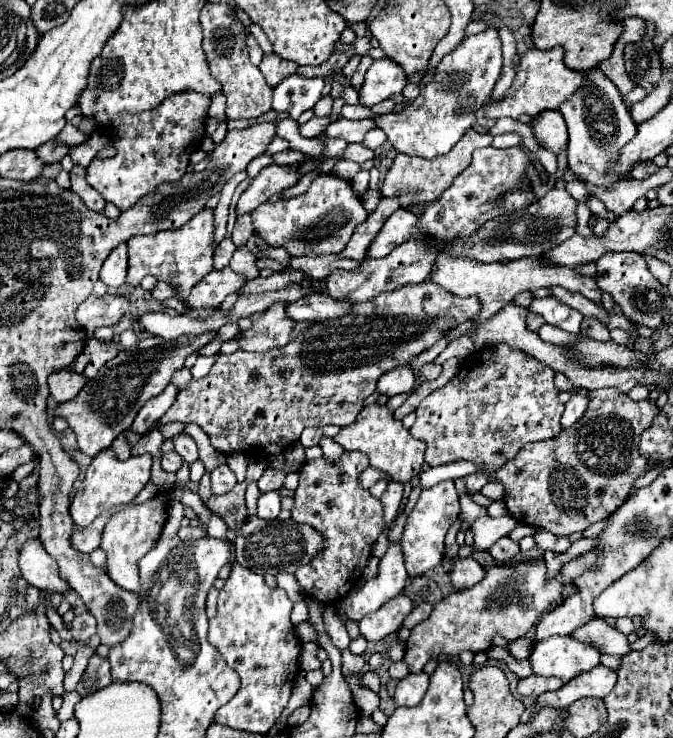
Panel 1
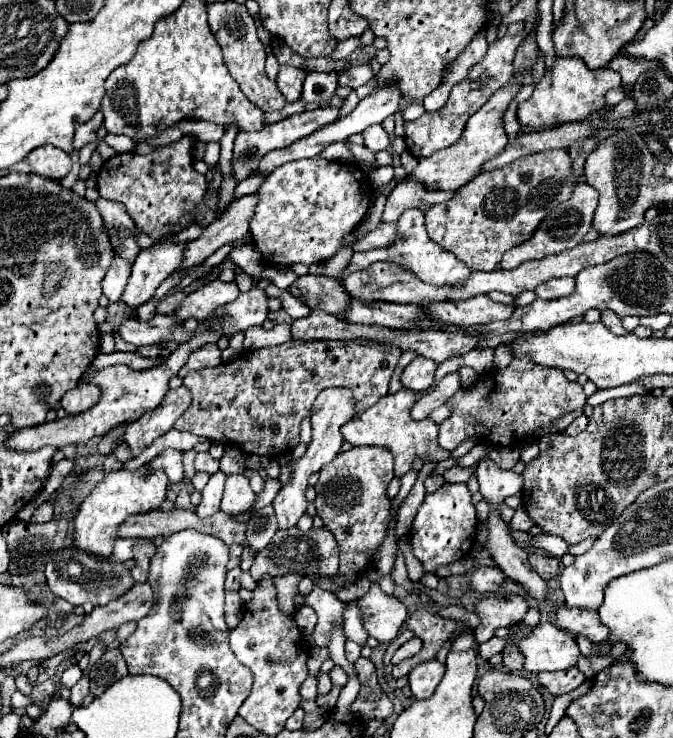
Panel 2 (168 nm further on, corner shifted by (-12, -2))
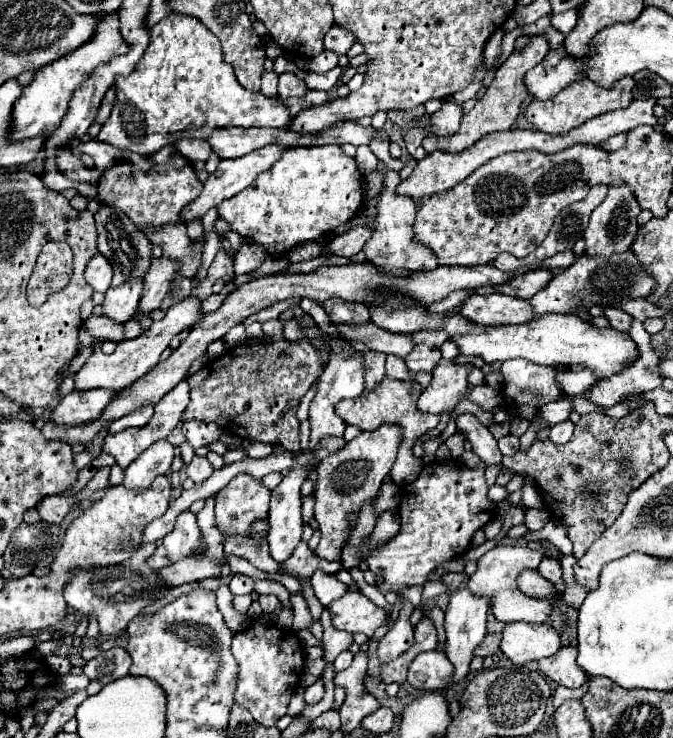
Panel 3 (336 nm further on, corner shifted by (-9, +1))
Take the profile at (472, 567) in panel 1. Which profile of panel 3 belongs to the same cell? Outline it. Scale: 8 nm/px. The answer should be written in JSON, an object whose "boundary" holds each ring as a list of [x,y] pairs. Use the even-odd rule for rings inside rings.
{"boundary":[[[495,546],[493,550],[489,550],[485,556],[479,558],[479,566],[477,572],[473,576],[469,576],[467,588],[475,594],[475,596],[487,596],[491,600],[491,610],[495,614],[497,620],[501,622],[547,622],[553,604],[549,604],[549,600],[533,600],[529,596],[525,596],[519,588],[517,588],[517,574],[525,568],[537,568],[541,562],[541,552],[535,552],[527,546]]]}

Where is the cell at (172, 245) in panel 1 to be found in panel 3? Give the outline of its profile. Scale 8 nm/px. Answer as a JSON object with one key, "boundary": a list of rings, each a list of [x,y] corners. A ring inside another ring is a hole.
{"boundary":[[[129,278],[117,288],[109,288],[103,300],[103,316],[109,316],[117,322],[127,322],[139,306],[143,294],[143,278]]]}

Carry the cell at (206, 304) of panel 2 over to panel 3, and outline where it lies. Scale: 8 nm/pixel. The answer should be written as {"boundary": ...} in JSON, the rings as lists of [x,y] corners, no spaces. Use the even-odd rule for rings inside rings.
{"boundary":[[[187,296],[185,300],[173,304],[165,316],[157,322],[151,324],[151,328],[147,332],[143,332],[141,336],[133,338],[133,340],[123,340],[117,344],[117,350],[107,356],[101,352],[101,344],[98,343],[94,349],[93,356],[87,360],[87,364],[77,372],[75,376],[75,390],[93,390],[93,388],[109,388],[109,390],[121,390],[125,386],[129,386],[133,380],[141,378],[149,368],[153,368],[159,362],[161,352],[169,346],[169,342],[183,330],[193,328],[193,324],[197,324],[197,320],[203,316],[201,312],[201,304],[203,300],[197,296]]]}

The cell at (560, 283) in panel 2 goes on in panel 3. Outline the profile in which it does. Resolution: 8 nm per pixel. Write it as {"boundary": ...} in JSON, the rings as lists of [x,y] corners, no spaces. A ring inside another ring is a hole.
{"boundary":[[[529,270],[521,276],[515,276],[513,280],[509,280],[509,284],[501,284],[495,290],[503,292],[507,296],[515,296],[515,298],[523,298],[529,300],[533,294],[537,294],[539,290],[543,290],[549,280],[553,278],[553,274],[549,270]]]}

